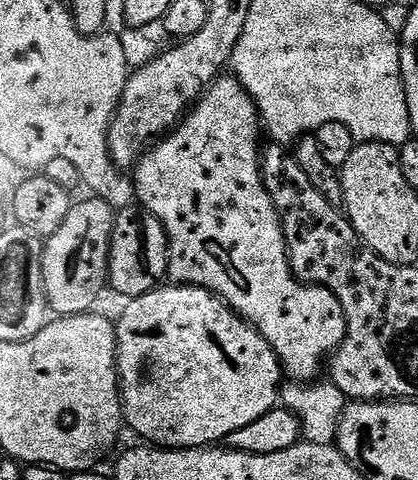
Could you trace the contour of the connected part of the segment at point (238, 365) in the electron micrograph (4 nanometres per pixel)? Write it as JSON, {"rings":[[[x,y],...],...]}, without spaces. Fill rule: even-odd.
{"rings":[[[161,284],[156,287],[155,290],[146,292],[142,296],[131,299],[127,303],[128,306],[120,314],[120,322],[115,323],[116,328],[116,370],[120,373],[120,401],[124,407],[124,420],[127,426],[127,429],[132,429],[134,433],[137,434],[137,439],[143,440],[145,443],[159,446],[161,448],[167,448],[170,450],[199,450],[201,446],[214,446],[220,443],[223,443],[230,435],[234,432],[238,432],[238,428],[246,428],[246,424],[254,424],[254,420],[259,420],[262,416],[266,416],[266,412],[277,409],[280,399],[280,390],[282,385],[282,367],[278,356],[270,348],[270,344],[254,329],[249,322],[245,322],[243,318],[240,317],[236,311],[231,310],[228,307],[227,302],[224,302],[220,299],[220,295],[211,294],[208,290],[204,290],[201,286],[181,286],[179,284]]]}

